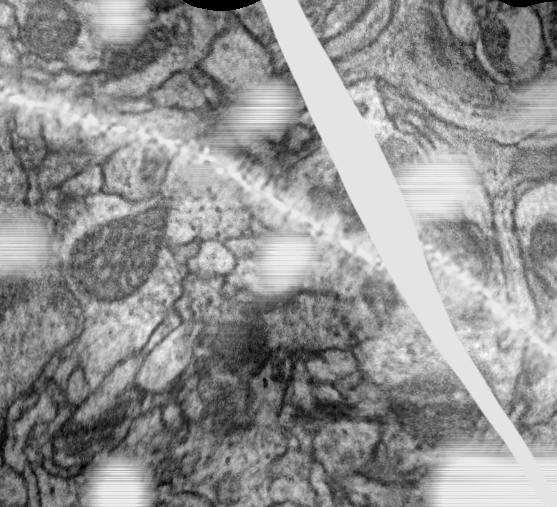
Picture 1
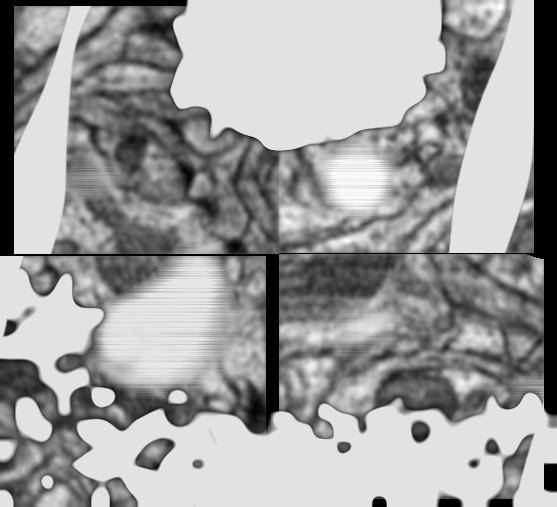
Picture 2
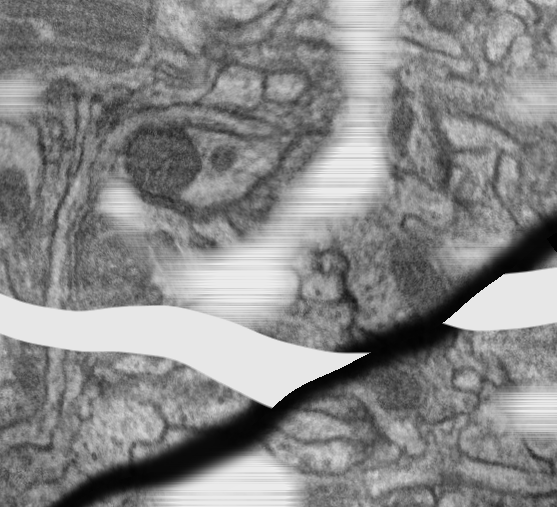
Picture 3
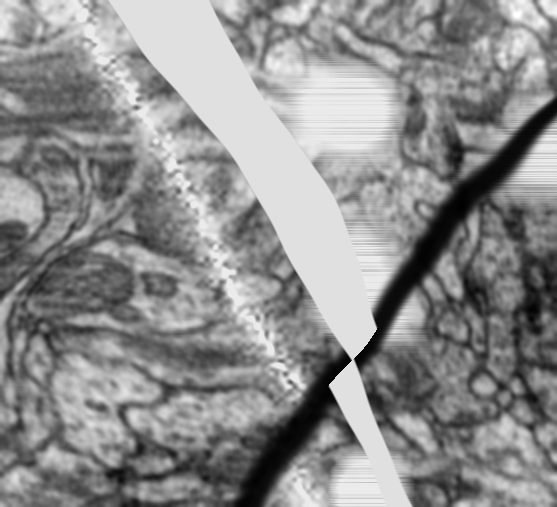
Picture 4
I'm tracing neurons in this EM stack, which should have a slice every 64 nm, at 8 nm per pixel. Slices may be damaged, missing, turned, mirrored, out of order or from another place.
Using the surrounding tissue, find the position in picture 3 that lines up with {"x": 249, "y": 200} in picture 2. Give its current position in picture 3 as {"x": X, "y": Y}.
{"x": 514, "y": 209}

